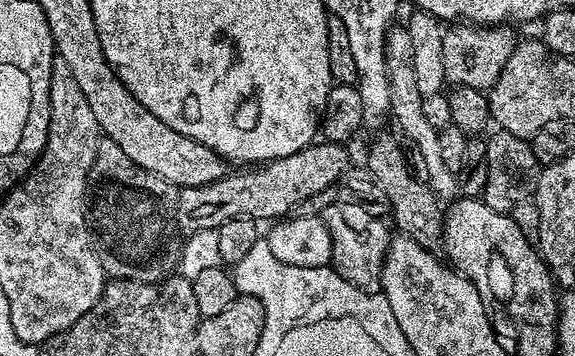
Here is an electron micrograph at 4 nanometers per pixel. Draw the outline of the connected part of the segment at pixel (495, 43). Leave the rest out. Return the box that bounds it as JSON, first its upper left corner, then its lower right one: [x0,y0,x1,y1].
[443,25,518,92]

